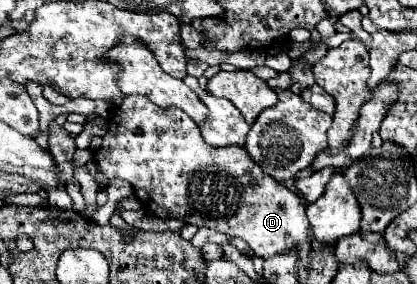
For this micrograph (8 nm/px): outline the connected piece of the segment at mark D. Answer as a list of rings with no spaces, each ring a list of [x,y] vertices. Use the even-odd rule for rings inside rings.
[[[128,95],[124,101],[112,109],[108,119],[108,131],[102,137],[102,147],[94,153],[94,161],[98,163],[100,171],[108,177],[126,179],[140,201],[148,201],[146,209],[152,211],[158,219],[180,219],[184,223],[192,223],[198,227],[208,227],[224,235],[242,237],[252,253],[260,259],[268,259],[276,253],[288,251],[290,247],[300,249],[300,259],[308,263],[310,241],[308,241],[308,223],[306,223],[306,207],[300,197],[288,191],[276,179],[270,179],[246,155],[242,145],[238,147],[210,147],[204,143],[198,125],[178,107],[156,107],[144,95]]]

